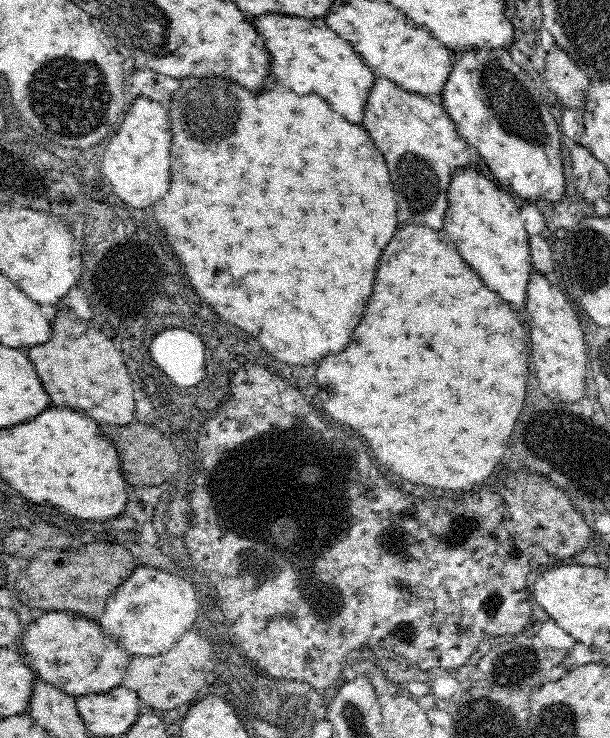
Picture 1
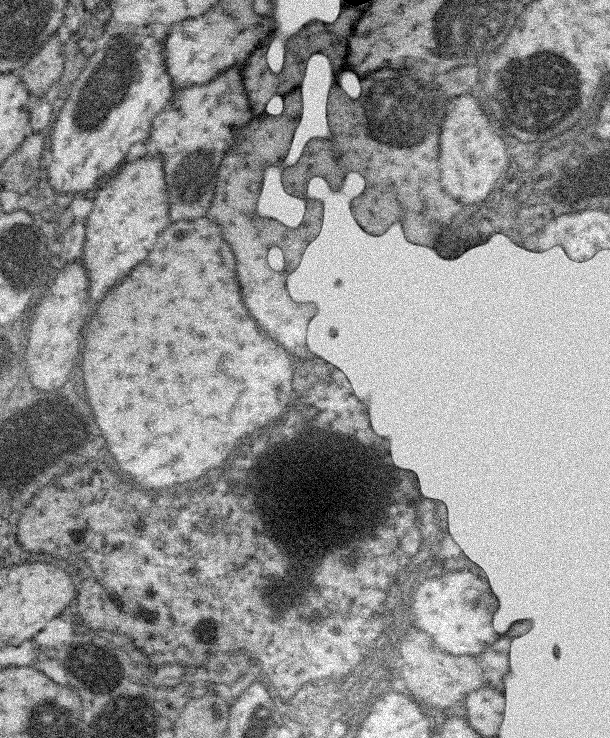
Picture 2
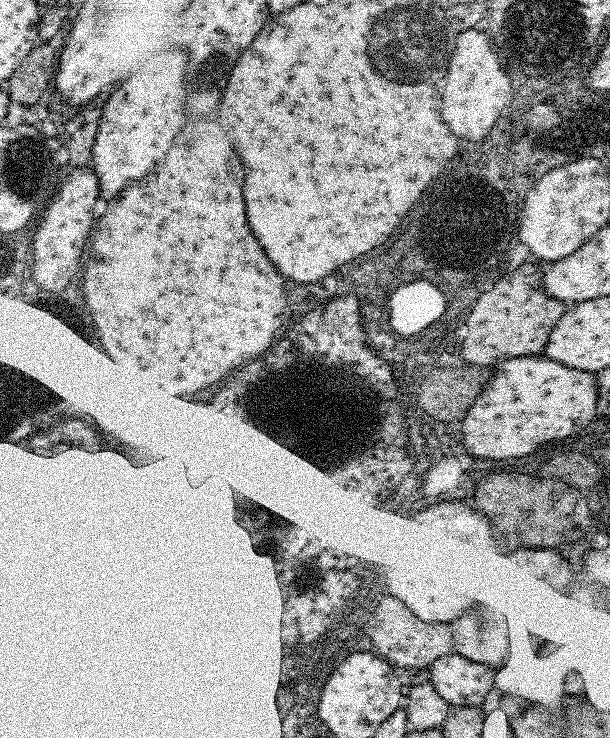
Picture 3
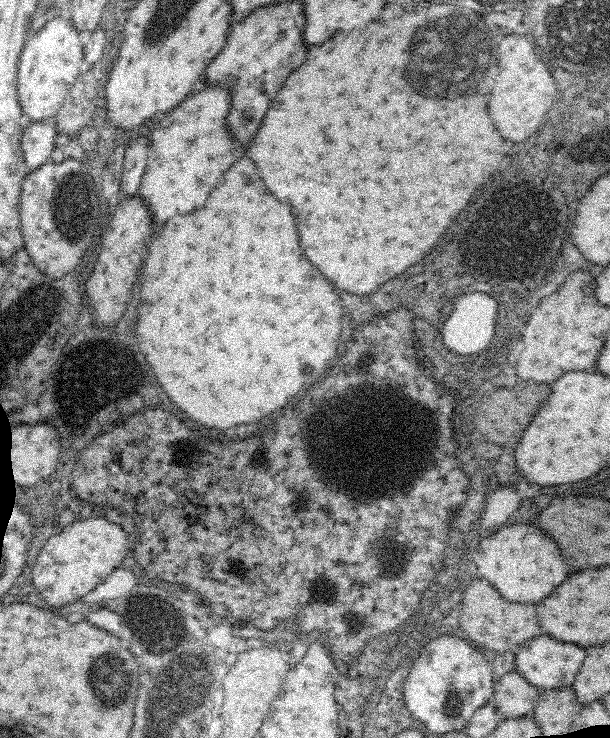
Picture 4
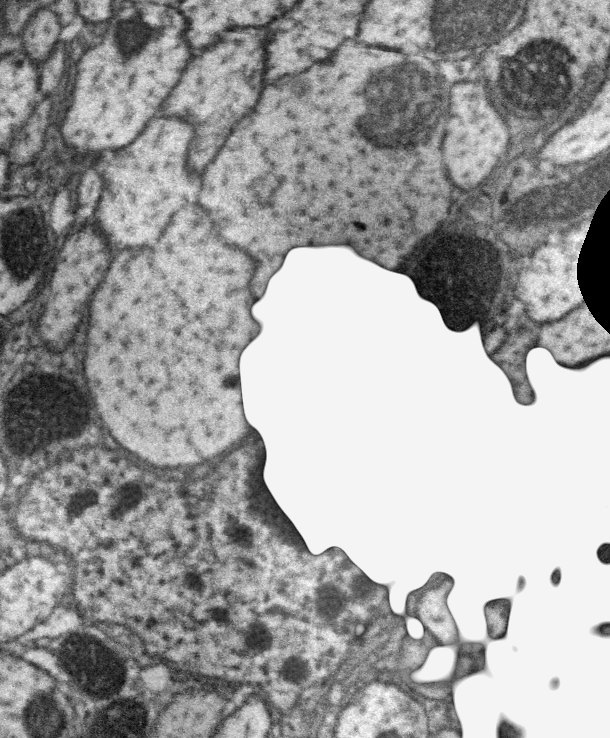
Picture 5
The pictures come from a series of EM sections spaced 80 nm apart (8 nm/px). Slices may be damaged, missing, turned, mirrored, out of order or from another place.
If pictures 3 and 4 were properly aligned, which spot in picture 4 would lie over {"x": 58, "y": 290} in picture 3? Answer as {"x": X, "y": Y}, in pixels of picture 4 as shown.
{"x": 110, "y": 337}

